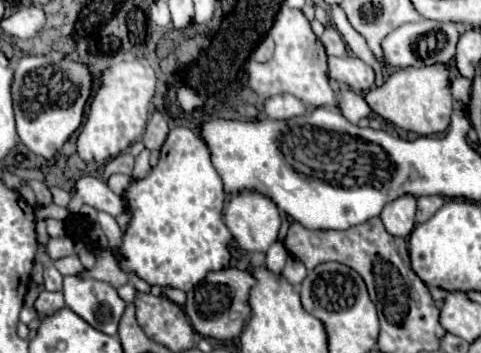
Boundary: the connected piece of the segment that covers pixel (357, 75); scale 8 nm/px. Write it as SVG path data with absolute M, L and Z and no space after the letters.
M356 56L328 58L328 78L352 88L354 92L368 92L374 86L374 70Z

